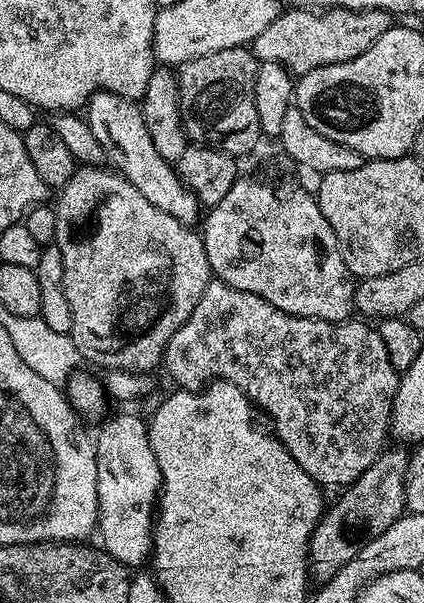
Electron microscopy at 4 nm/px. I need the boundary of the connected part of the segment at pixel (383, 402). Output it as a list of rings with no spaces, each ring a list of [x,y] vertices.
[[[212,279],[211,283],[205,286],[197,306],[193,306],[193,314],[189,314],[189,318],[176,330],[173,338],[169,338],[167,347],[163,350],[161,364],[163,368],[167,367],[168,374],[179,383],[176,385],[183,390],[199,390],[213,380],[224,380],[233,386],[237,386],[241,391],[247,393],[251,403],[262,415],[264,412],[275,423],[275,428],[273,427],[274,435],[279,437],[280,442],[285,446],[285,450],[289,450],[289,454],[293,454],[297,466],[301,466],[301,470],[305,470],[305,474],[309,474],[309,478],[313,478],[316,484],[320,486],[326,486],[326,484],[346,486],[353,483],[357,478],[361,478],[361,474],[365,474],[365,470],[369,470],[369,466],[373,466],[373,462],[377,459],[379,453],[384,451],[385,445],[388,443],[386,440],[389,440],[391,407],[393,406],[393,398],[397,394],[397,386],[401,375],[400,369],[395,368],[393,362],[389,362],[389,354],[385,351],[385,344],[381,342],[378,331],[372,325],[370,328],[367,324],[370,323],[359,318],[343,320],[339,324],[330,324],[324,320],[285,314],[285,310],[277,310],[277,306],[265,302],[265,298],[261,298],[257,294],[233,290],[233,286]]]

